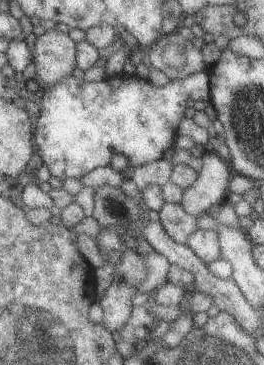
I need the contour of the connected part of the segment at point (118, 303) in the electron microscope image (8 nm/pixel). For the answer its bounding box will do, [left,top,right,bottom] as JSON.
[99,279,135,333]

